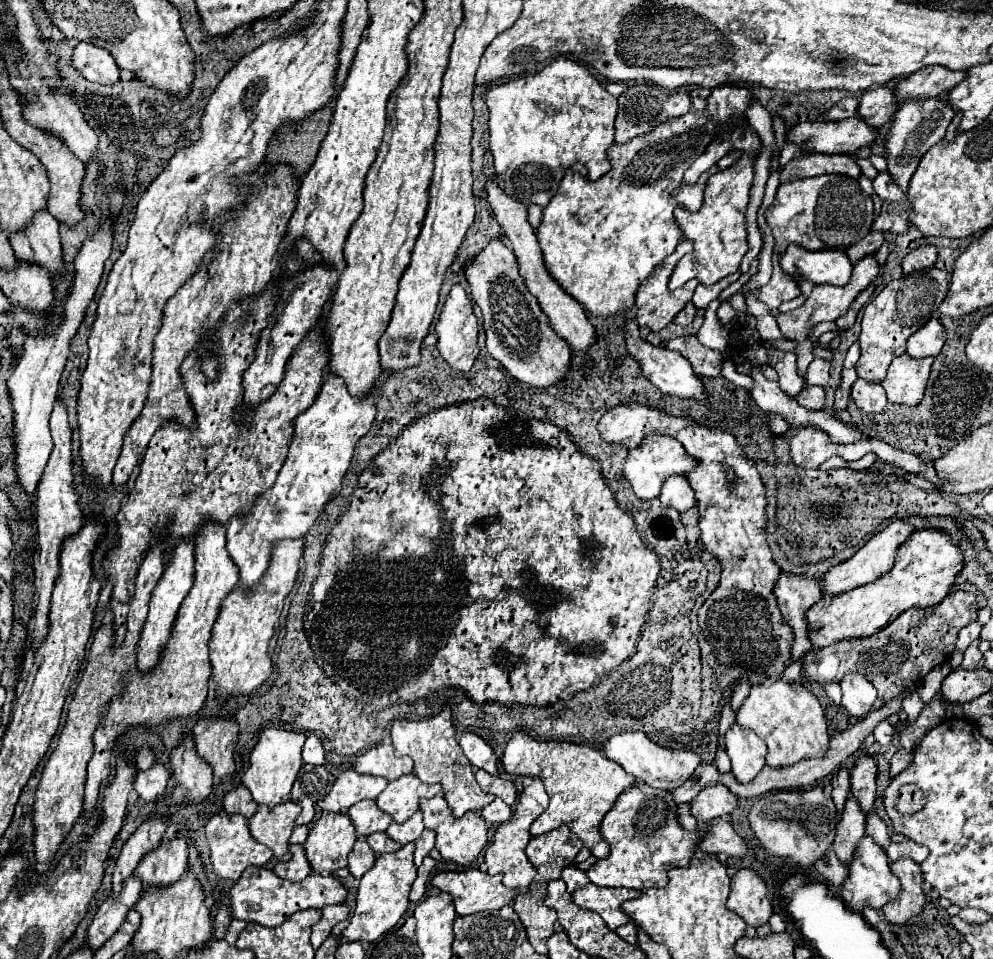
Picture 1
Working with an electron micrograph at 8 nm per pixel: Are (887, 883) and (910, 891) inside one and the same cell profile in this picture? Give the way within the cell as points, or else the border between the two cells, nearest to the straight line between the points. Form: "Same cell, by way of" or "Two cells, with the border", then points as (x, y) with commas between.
Two cells, with the border (880, 911), (886, 903), (896, 899), (898, 893), (900, 893), (901, 885), (899, 879), (890, 871), (890, 862)

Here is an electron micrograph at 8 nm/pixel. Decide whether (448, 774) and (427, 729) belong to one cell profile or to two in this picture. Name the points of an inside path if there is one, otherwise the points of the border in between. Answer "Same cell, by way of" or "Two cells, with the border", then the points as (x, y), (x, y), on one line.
Same cell, by way of (427, 761)

